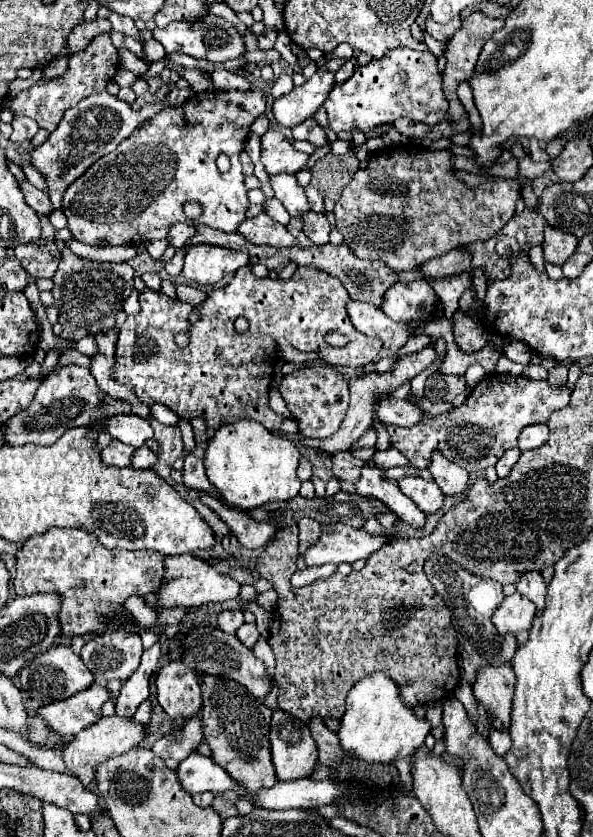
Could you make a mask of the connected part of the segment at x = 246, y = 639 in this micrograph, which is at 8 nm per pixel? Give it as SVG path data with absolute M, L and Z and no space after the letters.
M243 624L243 626L235 632L235 636L237 636L247 648L253 648L253 644L255 644L257 638L259 638L259 632L257 632L255 624Z

